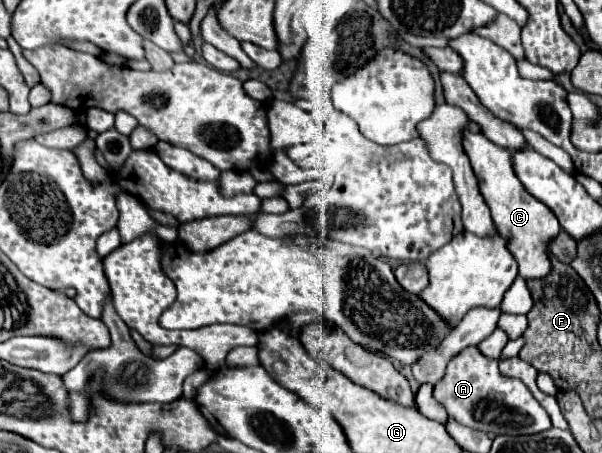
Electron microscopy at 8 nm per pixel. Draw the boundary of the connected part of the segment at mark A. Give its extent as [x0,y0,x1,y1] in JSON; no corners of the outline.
[434,347,552,435]

